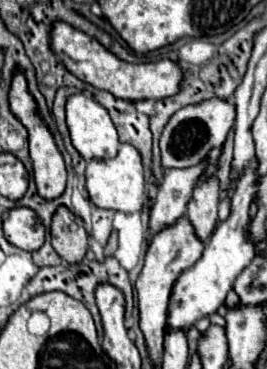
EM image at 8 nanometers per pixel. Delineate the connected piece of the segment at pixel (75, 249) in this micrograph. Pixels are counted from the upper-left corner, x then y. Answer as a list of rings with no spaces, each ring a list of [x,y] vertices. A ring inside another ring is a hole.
[[[58,206],[52,220],[52,246],[66,262],[82,262],[88,250],[88,236],[84,222],[78,222],[78,216],[72,214],[66,206]]]

